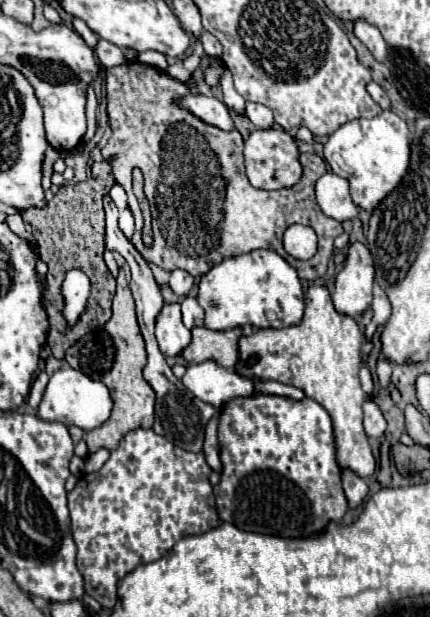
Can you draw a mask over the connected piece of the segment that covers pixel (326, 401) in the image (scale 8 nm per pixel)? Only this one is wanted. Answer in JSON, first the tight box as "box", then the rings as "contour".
{"box":[235,285,375,477],"contour":[[[311,285],[305,293],[305,315],[299,325],[285,329],[259,329],[249,337],[243,335],[239,339],[239,365],[235,371],[245,377],[275,379],[303,389],[309,399],[317,401],[331,415],[341,469],[349,467],[357,471],[357,475],[369,477],[375,473],[375,457],[363,429],[361,405],[365,393],[359,381],[361,341],[363,335],[357,321],[333,307],[329,289],[325,285]]]}

